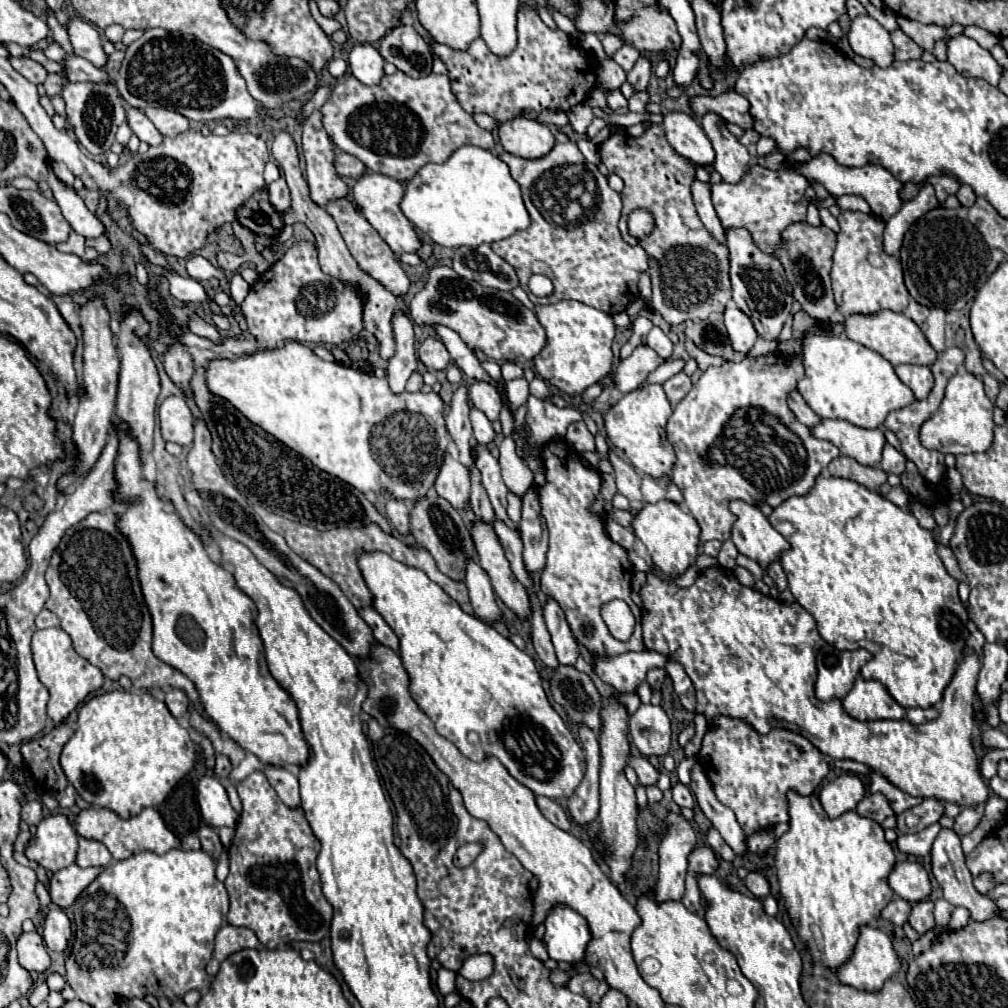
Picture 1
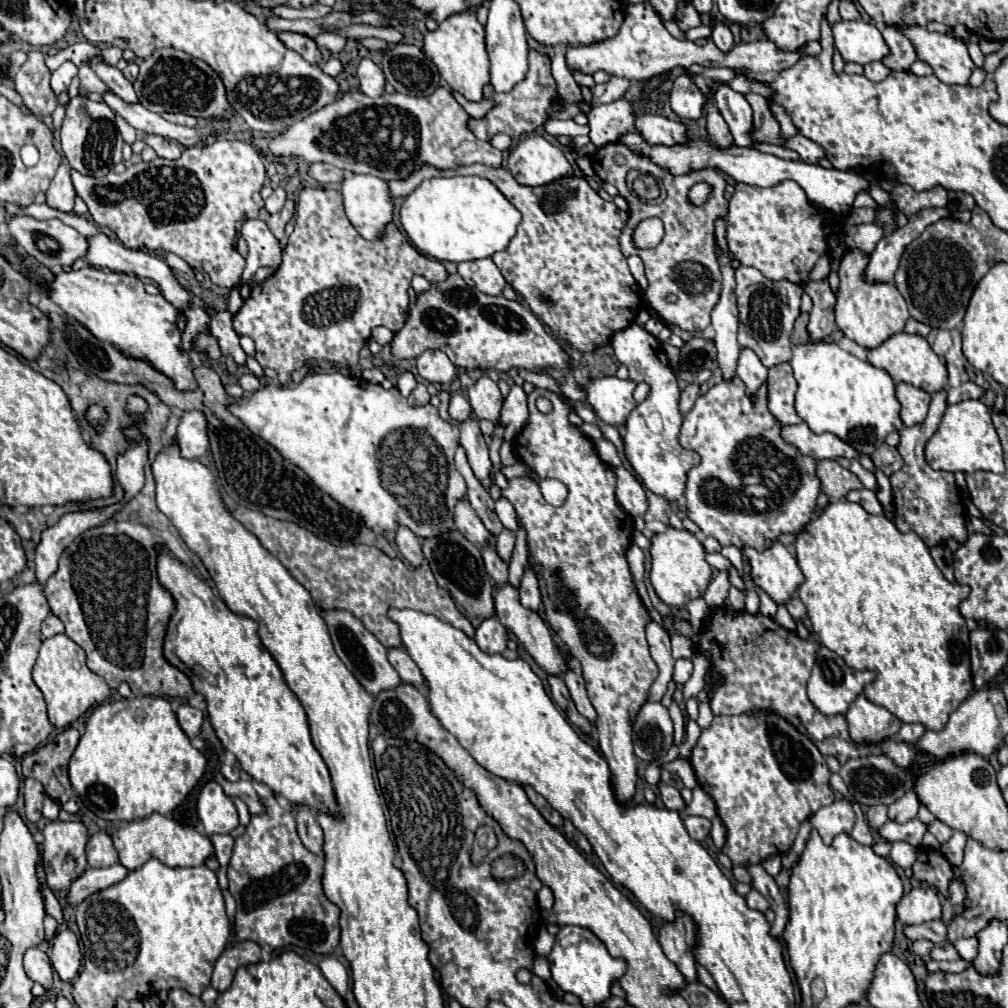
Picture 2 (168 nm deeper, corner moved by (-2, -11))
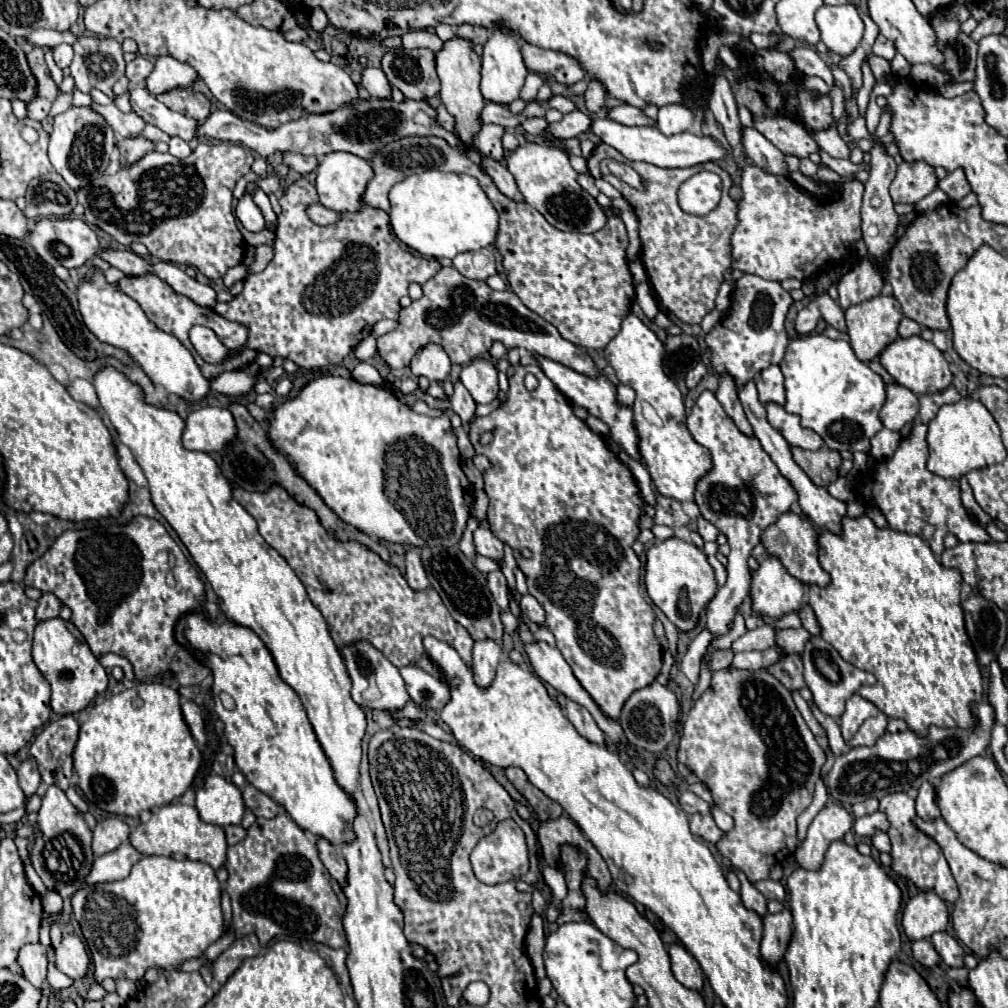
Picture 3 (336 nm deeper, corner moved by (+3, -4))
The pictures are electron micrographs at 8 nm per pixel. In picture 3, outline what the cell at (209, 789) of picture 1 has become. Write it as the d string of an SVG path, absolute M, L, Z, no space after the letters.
M210 775L206 777L204 785L196 791L196 809L200 811L200 819L212 825L238 825L244 817L244 799L242 799L242 791L228 779L218 777L218 775Z

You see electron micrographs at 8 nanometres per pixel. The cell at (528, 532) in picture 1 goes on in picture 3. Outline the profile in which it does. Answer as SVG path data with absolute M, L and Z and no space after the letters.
M522 595L520 609L522 609L522 617L526 617L528 621L532 621L536 625L546 625L546 613L532 595Z

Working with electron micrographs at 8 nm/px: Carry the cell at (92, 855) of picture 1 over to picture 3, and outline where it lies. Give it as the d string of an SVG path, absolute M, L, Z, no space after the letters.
M108 817L100 821L94 827L94 841L92 841L94 855L104 855L118 849L124 841L128 841L128 837L130 837L130 827L122 819Z

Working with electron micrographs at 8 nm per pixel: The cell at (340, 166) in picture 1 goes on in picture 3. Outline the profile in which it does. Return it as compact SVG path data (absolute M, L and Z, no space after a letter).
M284 153L284 165L288 165L290 169L306 175L310 171L314 171L318 167L318 159L316 157L306 157L300 153Z

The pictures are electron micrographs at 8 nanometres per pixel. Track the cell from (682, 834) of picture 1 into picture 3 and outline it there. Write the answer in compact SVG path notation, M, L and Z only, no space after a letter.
M670 945L668 947L668 953L670 953L670 959L672 959L672 971L674 971L674 977L688 989L694 989L694 991L702 991L704 987L704 973L698 965L698 961L680 945Z

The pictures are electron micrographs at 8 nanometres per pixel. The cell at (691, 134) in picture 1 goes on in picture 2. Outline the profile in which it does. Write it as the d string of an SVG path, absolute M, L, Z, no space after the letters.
M659 114L639 116L635 120L635 128L649 144L669 144L669 148L673 148L673 144L685 144L685 140L691 140L683 122Z

